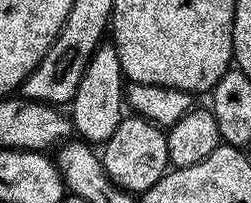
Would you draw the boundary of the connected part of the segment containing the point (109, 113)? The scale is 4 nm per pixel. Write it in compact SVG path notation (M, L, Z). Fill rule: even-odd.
M104 42L89 58L89 66L85 66L85 74L81 74L81 86L77 86L77 94L69 105L69 119L74 133L82 141L93 146L107 142L114 130L125 118L125 77L121 58L117 54L114 43Z

